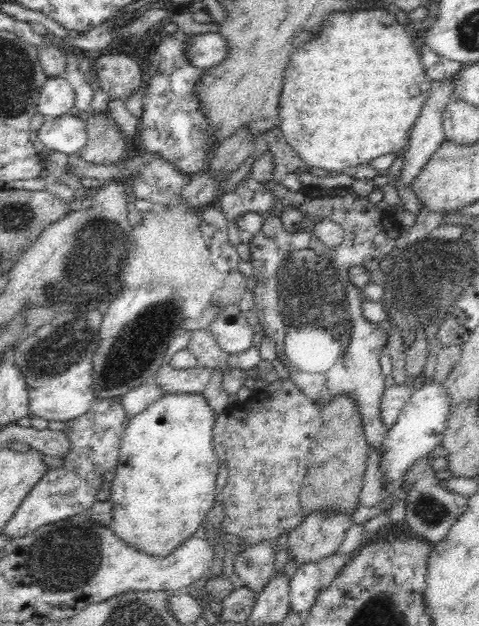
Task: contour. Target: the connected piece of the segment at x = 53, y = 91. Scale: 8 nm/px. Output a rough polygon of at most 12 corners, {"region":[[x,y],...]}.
{"region":[[65,76],[47,77],[37,112],[69,114],[75,91]]}

